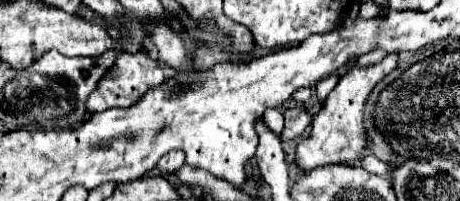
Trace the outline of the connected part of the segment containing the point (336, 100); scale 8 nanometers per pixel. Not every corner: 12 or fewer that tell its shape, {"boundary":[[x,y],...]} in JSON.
{"boundary":[[396,55],[340,77],[294,163],[360,165],[364,109]]}

